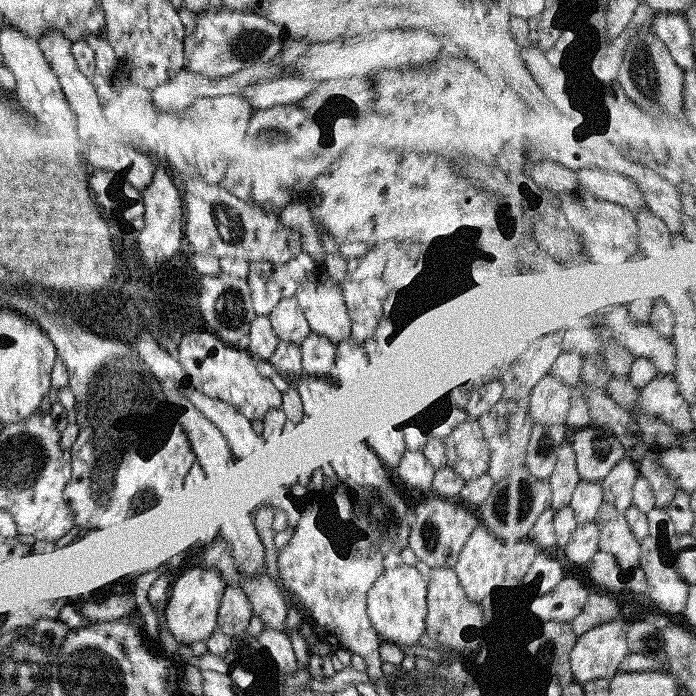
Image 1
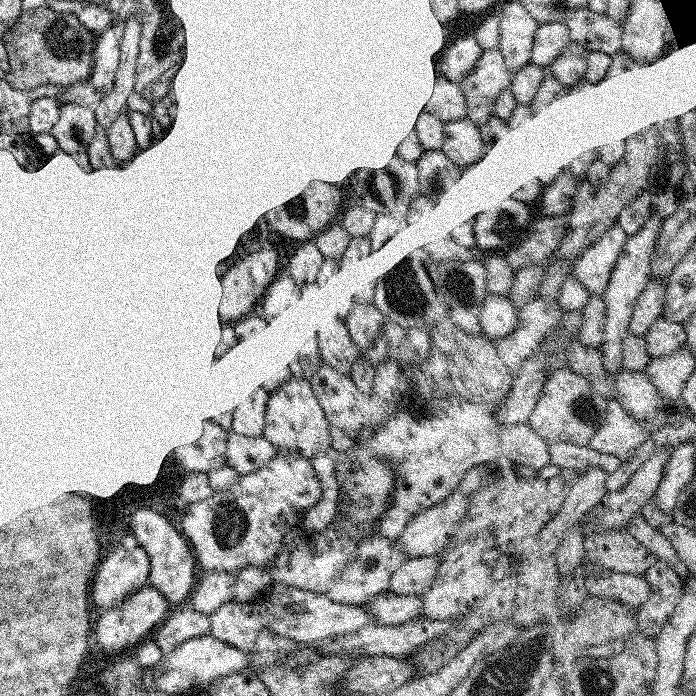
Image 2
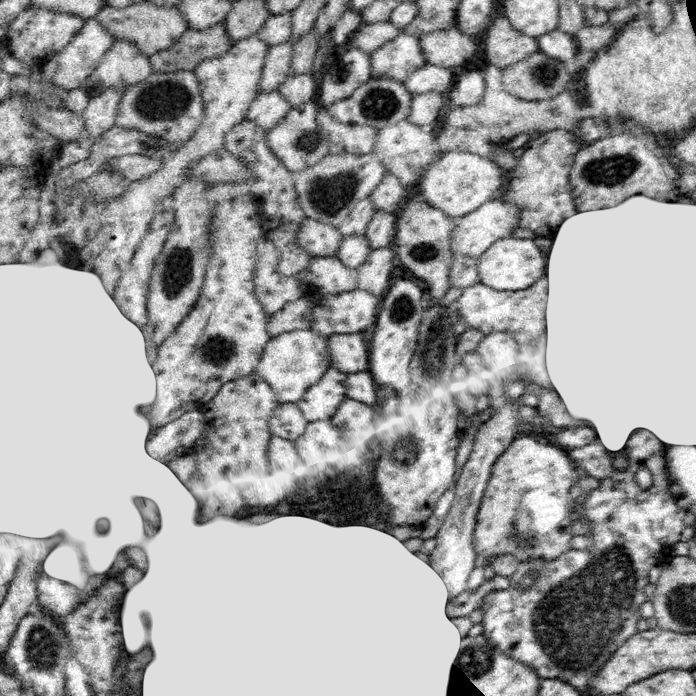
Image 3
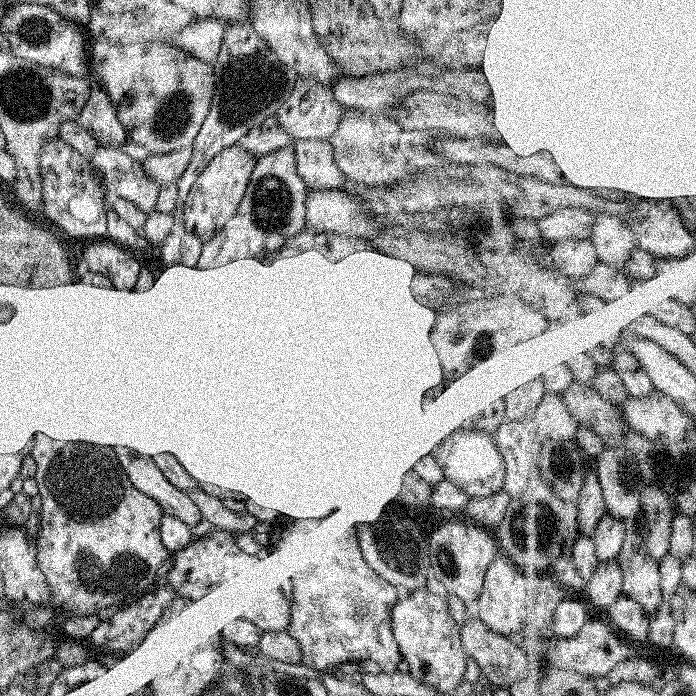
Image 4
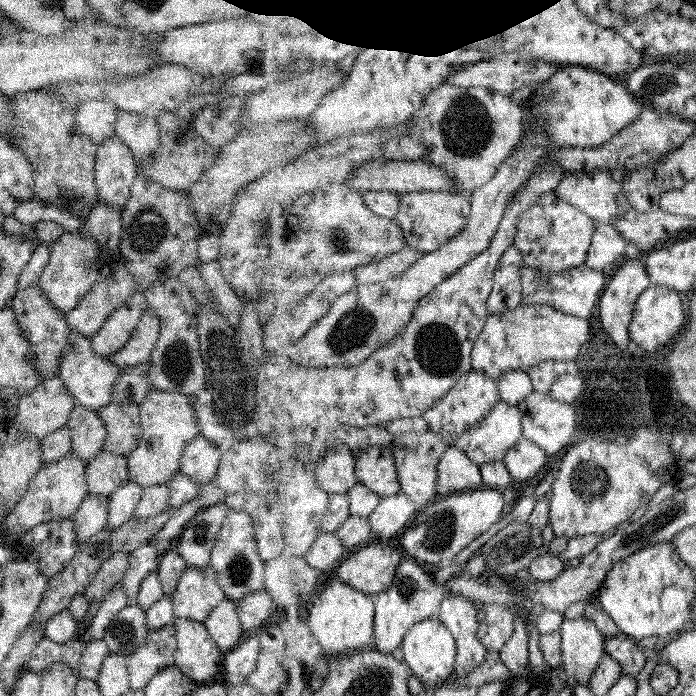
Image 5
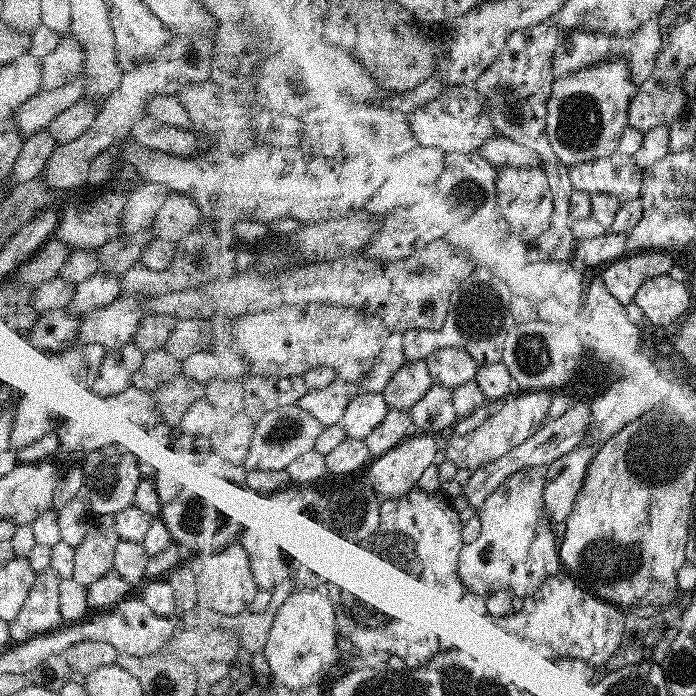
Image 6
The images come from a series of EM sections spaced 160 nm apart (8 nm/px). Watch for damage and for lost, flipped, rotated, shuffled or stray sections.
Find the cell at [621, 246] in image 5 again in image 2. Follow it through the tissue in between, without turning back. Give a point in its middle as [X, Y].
[181, 625]

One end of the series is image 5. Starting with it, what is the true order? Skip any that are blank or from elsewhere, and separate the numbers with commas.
5, 3, 2, 1, 4, 6

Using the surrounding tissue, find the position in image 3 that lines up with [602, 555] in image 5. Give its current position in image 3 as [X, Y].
[479, 452]

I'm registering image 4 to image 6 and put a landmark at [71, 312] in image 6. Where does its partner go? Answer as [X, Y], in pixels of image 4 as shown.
[671, 319]

